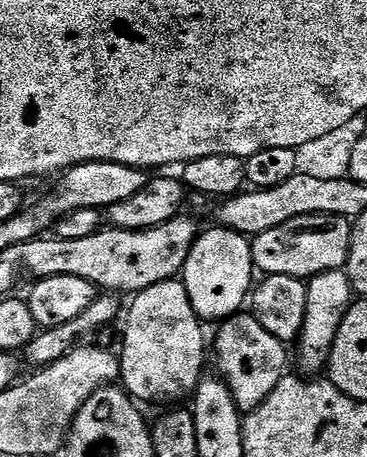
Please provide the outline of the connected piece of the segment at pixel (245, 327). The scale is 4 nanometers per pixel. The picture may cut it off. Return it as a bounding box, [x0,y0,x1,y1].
[216,312,288,412]

